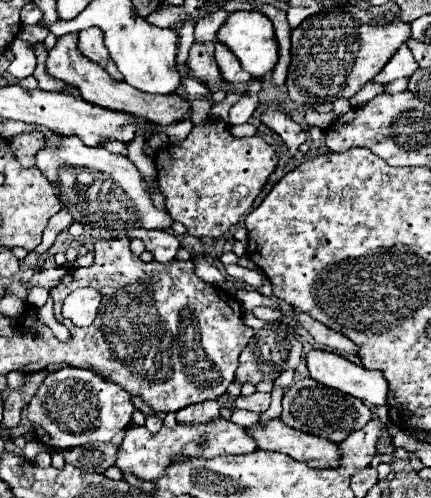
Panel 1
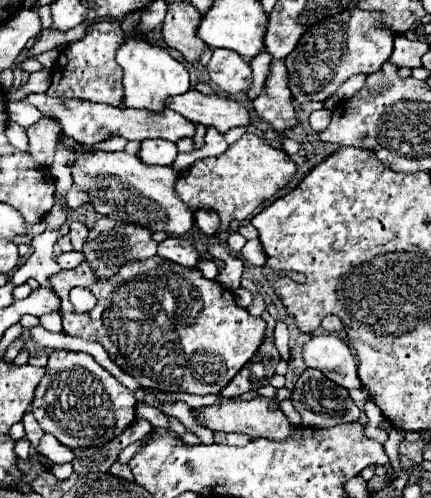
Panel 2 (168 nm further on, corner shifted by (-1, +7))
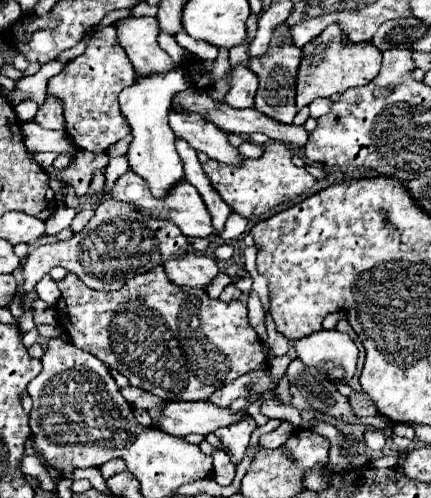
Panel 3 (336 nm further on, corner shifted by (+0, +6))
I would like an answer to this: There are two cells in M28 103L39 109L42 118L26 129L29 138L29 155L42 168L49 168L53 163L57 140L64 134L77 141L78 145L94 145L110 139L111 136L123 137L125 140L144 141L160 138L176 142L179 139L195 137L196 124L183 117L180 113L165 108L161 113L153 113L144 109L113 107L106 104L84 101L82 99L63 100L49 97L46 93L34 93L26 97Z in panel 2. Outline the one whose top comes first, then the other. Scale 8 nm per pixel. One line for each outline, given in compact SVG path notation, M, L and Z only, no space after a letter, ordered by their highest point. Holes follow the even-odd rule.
M34 93L26 97L28 103L39 109L42 115L52 117L62 127L62 134L77 141L78 145L94 145L110 139L111 136L123 137L125 140L144 141L160 138L176 142L179 139L195 137L196 124L183 117L180 113L165 108L161 113L153 113L144 109L113 107L106 104L84 101L82 99L63 100L49 97L46 93Z
M42 115L26 132L29 138L29 155L42 168L49 168L54 161L57 140L62 135L61 125L56 119Z

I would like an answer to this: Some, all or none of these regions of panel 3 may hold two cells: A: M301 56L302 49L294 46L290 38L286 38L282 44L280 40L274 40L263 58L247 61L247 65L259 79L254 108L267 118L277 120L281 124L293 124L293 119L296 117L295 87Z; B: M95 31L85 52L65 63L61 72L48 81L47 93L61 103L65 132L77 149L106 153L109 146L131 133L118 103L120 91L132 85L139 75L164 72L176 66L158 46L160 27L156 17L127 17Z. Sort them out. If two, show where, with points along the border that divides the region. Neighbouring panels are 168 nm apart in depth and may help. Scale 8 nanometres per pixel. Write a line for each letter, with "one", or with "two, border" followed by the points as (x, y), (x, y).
A: one
B: two, border (115, 25), (118, 42), (138, 75)

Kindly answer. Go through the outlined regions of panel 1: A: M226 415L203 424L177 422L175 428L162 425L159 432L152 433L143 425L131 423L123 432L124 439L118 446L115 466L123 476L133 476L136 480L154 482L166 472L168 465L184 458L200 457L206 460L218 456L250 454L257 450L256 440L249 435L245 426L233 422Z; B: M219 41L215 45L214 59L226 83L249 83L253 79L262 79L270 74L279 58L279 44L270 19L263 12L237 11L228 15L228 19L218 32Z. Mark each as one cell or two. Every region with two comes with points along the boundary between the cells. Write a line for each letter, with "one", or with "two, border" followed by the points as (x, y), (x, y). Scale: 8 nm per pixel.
A: one
B: two, border (219, 41), (231, 50), (240, 65), (253, 78)

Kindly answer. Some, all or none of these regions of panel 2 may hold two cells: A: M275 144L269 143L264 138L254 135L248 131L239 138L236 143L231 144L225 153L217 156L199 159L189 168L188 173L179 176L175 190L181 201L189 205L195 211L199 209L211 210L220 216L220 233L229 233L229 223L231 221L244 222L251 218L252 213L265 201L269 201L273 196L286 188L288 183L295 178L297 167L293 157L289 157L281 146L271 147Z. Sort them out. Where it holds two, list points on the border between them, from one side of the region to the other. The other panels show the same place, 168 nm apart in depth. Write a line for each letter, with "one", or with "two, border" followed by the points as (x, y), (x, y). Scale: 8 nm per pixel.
A: one

